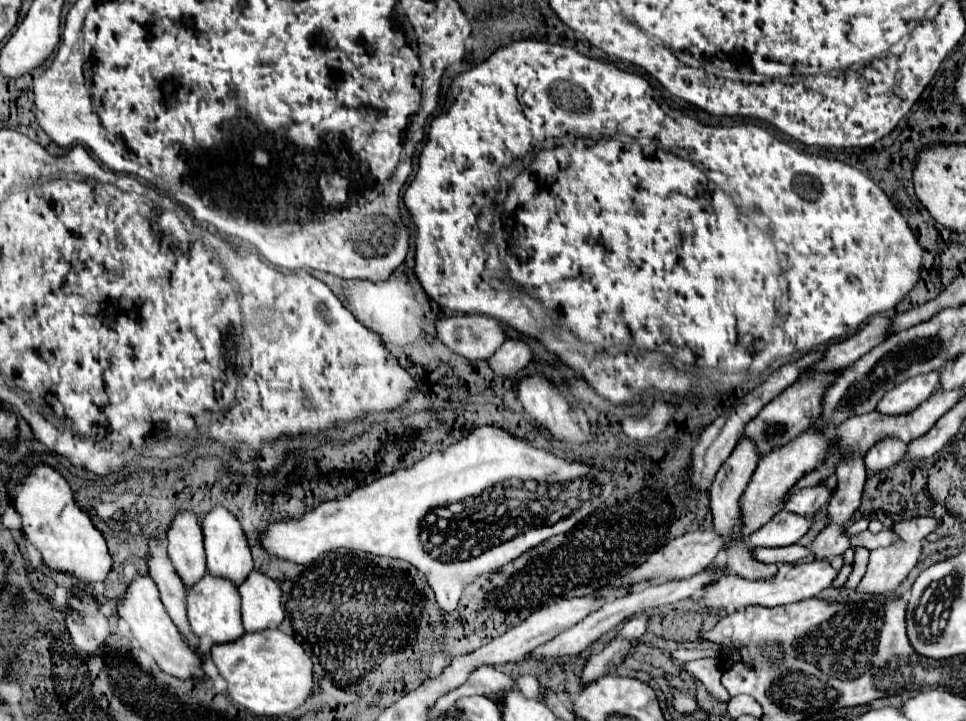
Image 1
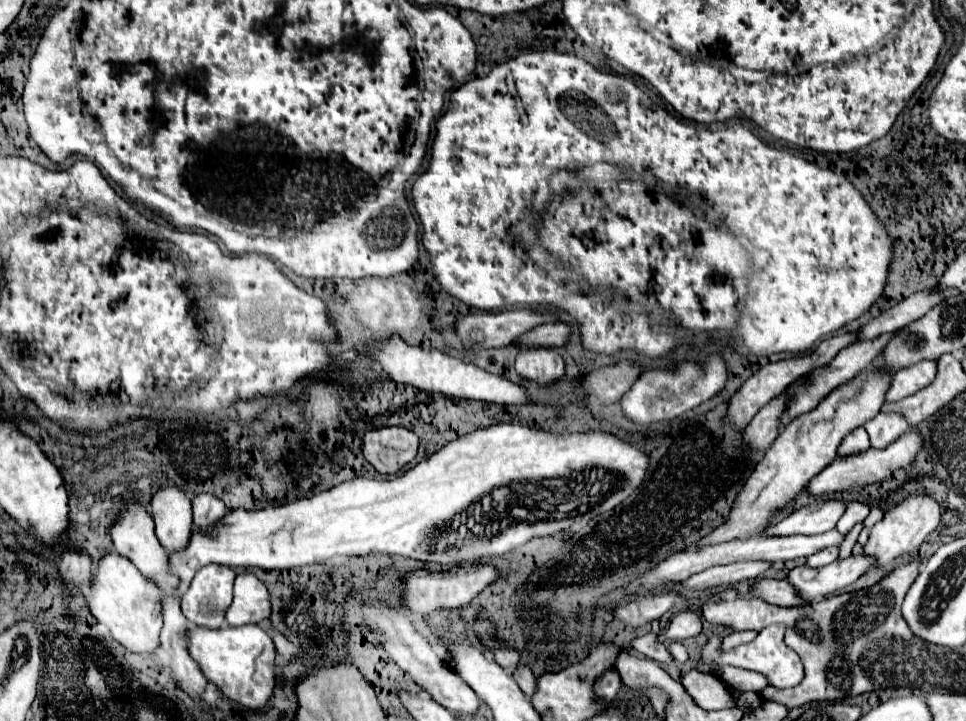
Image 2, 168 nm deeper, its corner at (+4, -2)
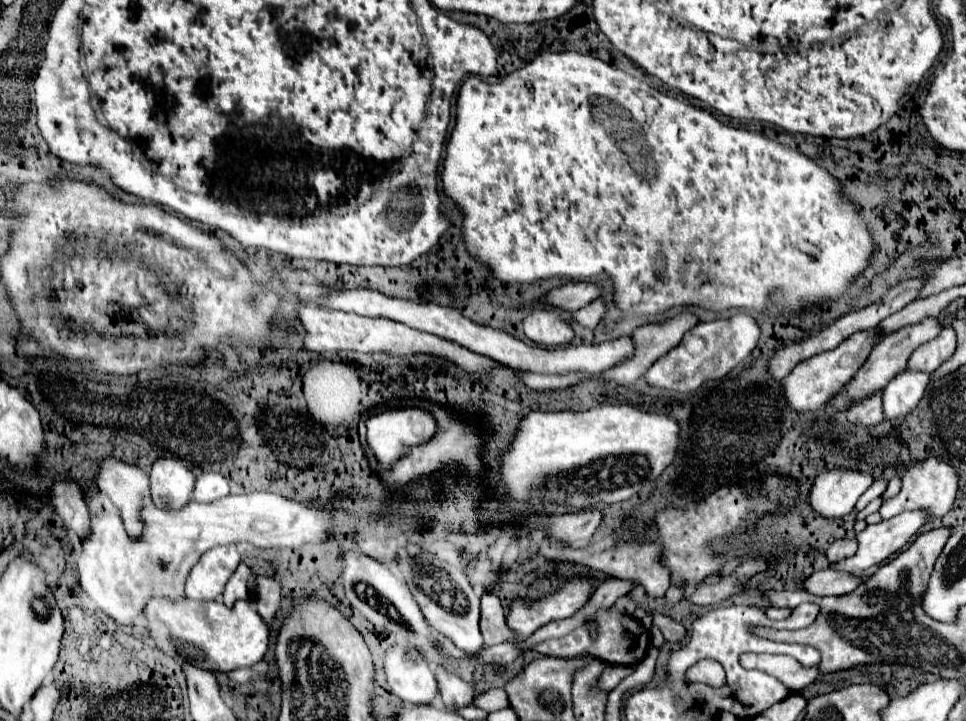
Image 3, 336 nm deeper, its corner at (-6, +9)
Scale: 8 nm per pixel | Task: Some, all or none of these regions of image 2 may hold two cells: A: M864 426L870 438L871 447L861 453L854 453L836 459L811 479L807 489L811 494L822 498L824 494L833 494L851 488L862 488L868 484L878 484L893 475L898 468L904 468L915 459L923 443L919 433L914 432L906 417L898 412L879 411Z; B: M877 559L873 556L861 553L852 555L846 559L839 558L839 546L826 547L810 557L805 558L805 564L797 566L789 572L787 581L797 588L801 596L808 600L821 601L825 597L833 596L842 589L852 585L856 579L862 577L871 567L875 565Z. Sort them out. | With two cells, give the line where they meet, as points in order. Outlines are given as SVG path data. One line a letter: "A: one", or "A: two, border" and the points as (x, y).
A: two, border (911, 429), (908, 429), (884, 447), (871, 447)
B: two, border (838, 558), (817, 567), (805, 564)

